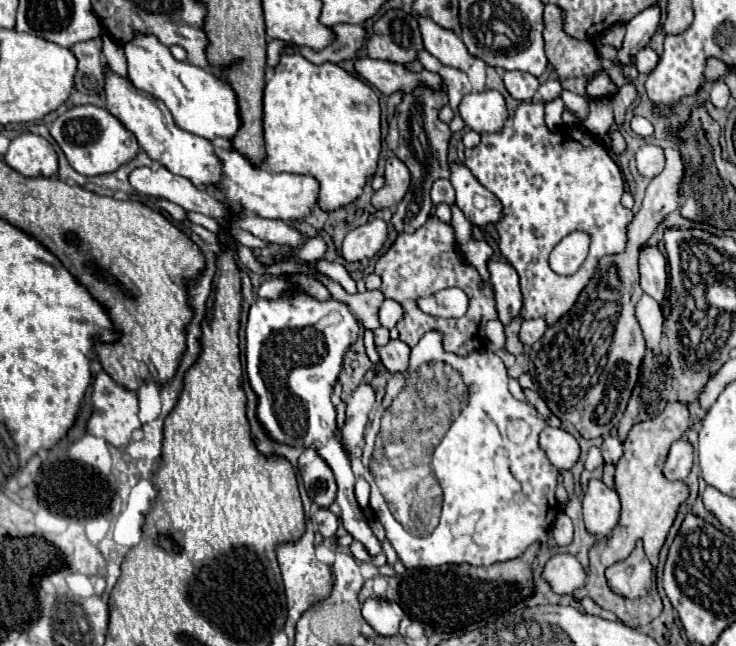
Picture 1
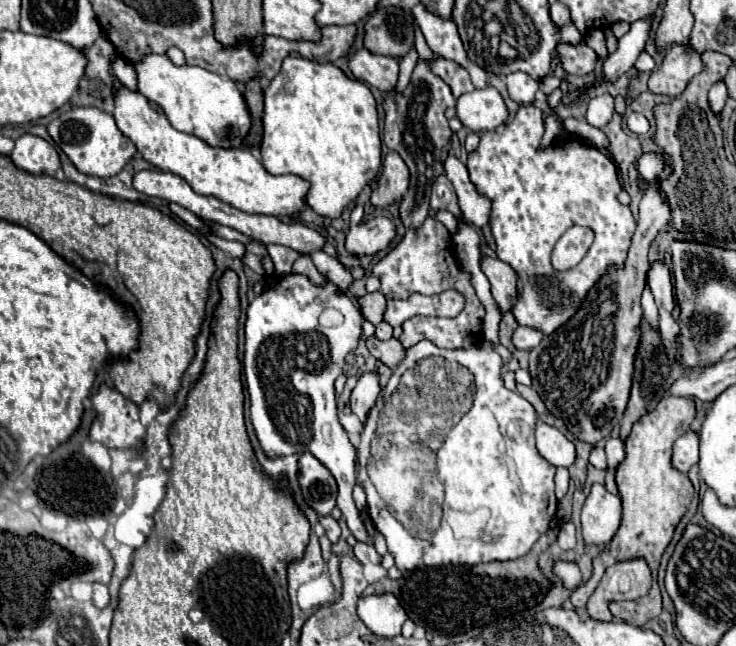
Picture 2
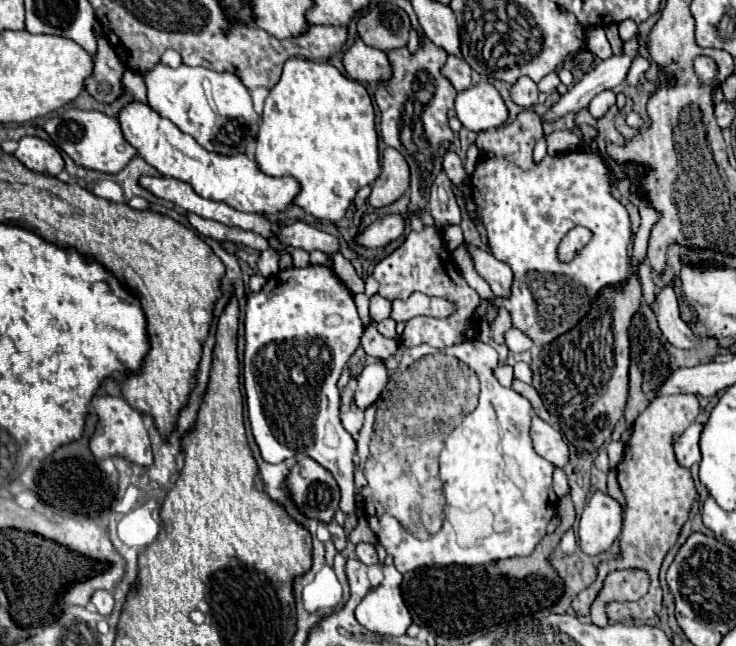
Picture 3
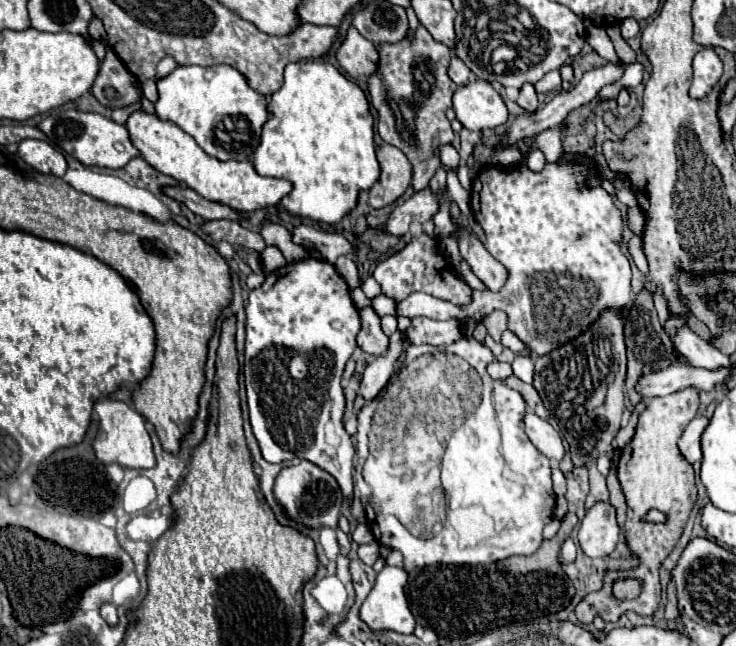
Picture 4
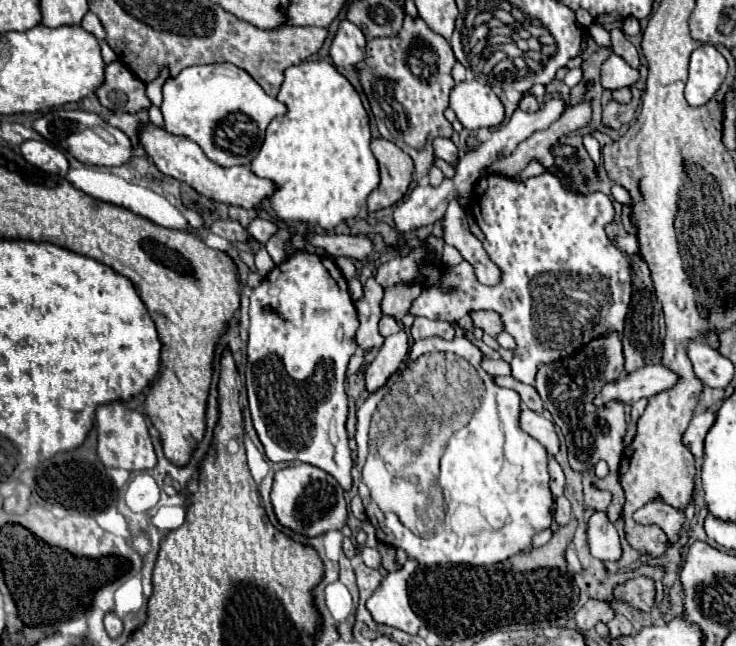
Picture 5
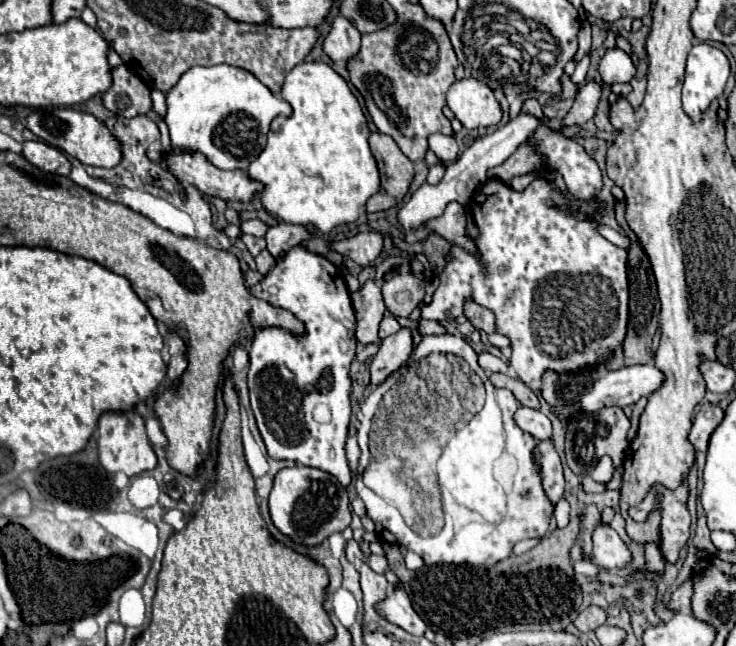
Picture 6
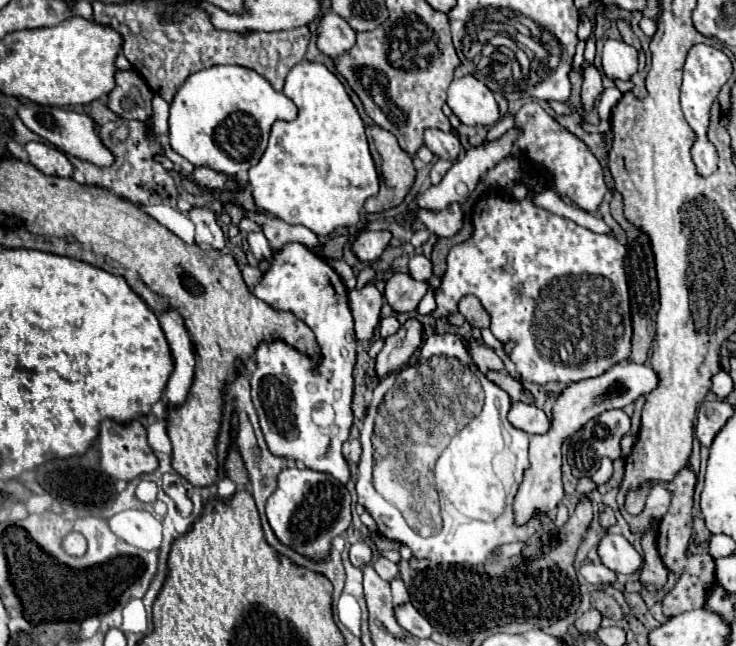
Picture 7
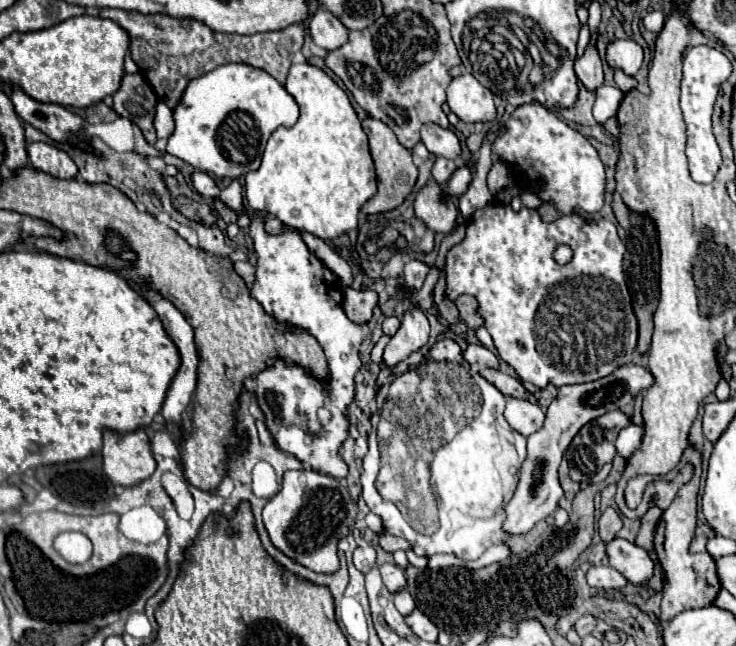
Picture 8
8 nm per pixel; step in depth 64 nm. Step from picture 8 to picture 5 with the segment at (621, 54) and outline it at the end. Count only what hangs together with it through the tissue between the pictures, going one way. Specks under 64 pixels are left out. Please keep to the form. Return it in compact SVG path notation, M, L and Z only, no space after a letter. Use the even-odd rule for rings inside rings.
M612 52L602 62L602 66L600 66L600 78L602 78L602 86L604 88L616 90L616 88L632 86L640 78L640 74L622 56L618 56L618 54Z

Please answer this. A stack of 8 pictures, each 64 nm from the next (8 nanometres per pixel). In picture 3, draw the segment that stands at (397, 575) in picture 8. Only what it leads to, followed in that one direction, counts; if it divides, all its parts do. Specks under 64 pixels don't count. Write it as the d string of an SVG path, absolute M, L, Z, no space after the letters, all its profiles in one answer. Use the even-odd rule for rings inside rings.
M358 544L356 546L356 554L364 564L376 564L378 556L376 556L376 546L374 544Z

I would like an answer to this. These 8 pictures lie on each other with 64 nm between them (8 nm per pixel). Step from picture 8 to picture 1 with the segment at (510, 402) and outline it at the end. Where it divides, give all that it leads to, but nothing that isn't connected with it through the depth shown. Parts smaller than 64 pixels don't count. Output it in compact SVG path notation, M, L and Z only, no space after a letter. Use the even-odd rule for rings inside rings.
M544 426L540 432L540 448L546 452L548 460L558 468L558 470L570 470L578 456L580 456L580 446L574 440L572 434L568 434L562 428L552 428Z

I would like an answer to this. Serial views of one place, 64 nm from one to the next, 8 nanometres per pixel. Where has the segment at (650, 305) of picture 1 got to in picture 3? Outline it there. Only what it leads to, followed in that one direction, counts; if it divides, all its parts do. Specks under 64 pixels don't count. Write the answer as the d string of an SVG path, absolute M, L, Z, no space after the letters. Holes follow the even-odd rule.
M642 260L638 272L640 272L642 288L644 288L644 300L646 300L648 304L652 304L652 300L654 300L654 276L652 276L652 270L650 270L650 266Z

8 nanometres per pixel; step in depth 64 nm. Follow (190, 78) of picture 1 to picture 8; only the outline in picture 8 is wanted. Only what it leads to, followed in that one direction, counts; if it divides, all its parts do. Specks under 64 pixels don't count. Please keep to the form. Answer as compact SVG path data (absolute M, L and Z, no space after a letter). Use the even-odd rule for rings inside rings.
M222 64L188 84L180 108L174 110L176 130L168 138L164 152L192 164L196 170L206 172L214 178L232 180L258 170L270 134L278 126L286 126L286 128L294 126L296 120L298 120L298 104L294 96L288 94L286 88L276 78L272 78L266 70L254 68L250 64Z

